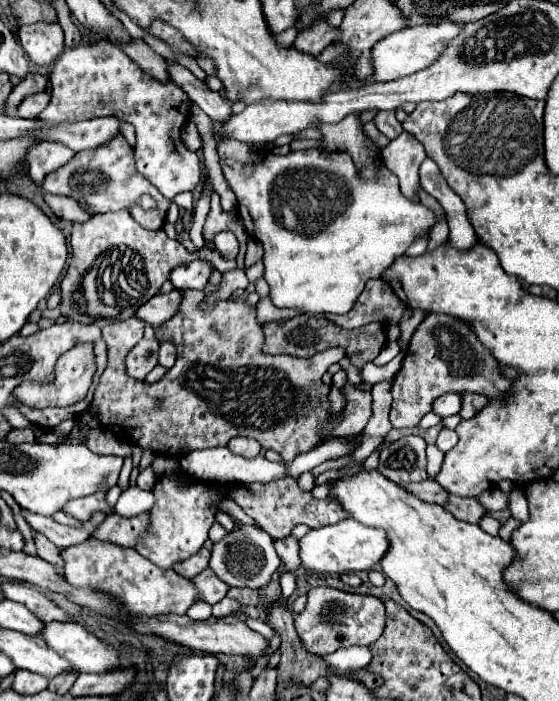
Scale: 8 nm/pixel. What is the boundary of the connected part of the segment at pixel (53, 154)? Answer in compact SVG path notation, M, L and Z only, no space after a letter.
M43 141L39 145L35 145L31 149L31 153L27 153L27 173L33 181L43 183L43 179L57 171L59 167L63 167L67 163L67 159L75 157L75 151L61 145L61 143L49 143Z

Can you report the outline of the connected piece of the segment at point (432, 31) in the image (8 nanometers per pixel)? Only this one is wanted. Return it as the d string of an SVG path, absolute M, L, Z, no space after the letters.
M441 23L441 25L419 25L413 29L403 29L387 35L385 39L377 41L371 49L371 65L373 65L373 79L375 81L393 81L405 75L413 75L423 67L431 65L431 59L443 51L443 47L459 35L461 25L457 23Z

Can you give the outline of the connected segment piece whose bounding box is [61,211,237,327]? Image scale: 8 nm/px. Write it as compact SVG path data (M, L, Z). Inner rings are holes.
M111 211L111 213L105 213L105 215L95 215L85 223L73 223L71 241L73 241L71 243L71 265L67 267L67 273L61 279L61 295L63 295L61 311L63 311L63 315L67 319L77 319L77 321L83 321L83 323L91 323L89 313L85 311L85 307L79 307L79 303L77 303L77 299L73 295L75 295L75 291L81 289L83 275L93 267L93 263L95 263L95 259L99 255L103 255L107 251L113 251L113 249L119 249L119 247L125 247L129 251L129 257L131 257L129 259L129 281L127 281L125 289L121 287L121 291L125 291L125 293L121 293L119 299L117 299L117 317L99 317L99 319L95 319L95 323L99 327L133 317L137 307L141 307L145 301L149 301L153 295L159 293L161 285L169 279L169 273L177 265L201 259L211 263L213 267L222 273L237 267L235 260L223 259L218 251L212 252L206 247L189 253L179 241L169 239L163 229L161 231L143 229L139 223L135 223L135 219L129 215L129 211ZM131 273L133 273L133 283L131 283Z

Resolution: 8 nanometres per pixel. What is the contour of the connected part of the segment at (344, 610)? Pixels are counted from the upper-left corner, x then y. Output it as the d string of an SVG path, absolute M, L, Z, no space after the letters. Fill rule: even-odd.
M315 587L309 591L305 611L295 617L295 627L307 651L329 655L341 647L375 643L385 629L385 607L371 595L353 595L329 587Z

